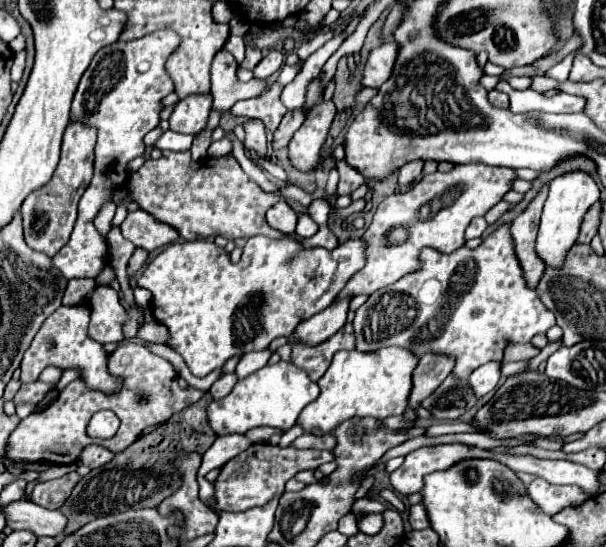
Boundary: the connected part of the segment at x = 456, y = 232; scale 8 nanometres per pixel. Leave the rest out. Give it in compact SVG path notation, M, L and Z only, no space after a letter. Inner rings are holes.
M474 162L454 166L454 170L448 174L428 174L414 186L414 190L384 198L374 212L372 224L362 236L362 242L366 244L366 264L348 280L336 298L344 300L360 294L368 296L378 288L394 284L402 278L402 274L418 268L418 252L424 246L432 246L446 254L464 246L464 230L470 220L484 216L486 210L500 202L502 196L510 190L510 182L514 178L516 174L510 168Z

